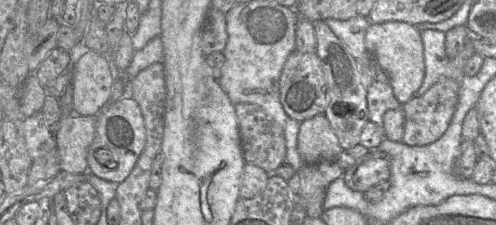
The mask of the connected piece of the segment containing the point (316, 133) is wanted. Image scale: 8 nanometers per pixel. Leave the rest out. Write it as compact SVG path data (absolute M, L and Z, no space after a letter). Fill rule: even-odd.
M324 114L300 123L298 152L305 164L337 162L343 149Z

